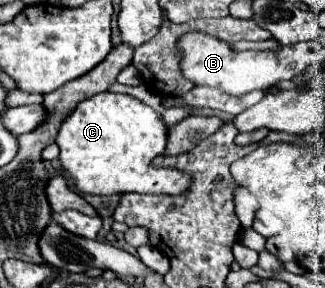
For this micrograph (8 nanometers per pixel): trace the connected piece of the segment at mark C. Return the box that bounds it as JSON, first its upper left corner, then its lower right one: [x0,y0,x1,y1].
[57,92,189,194]

